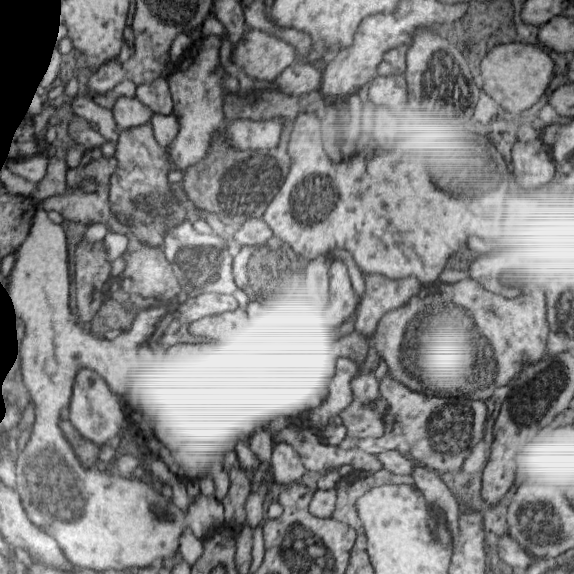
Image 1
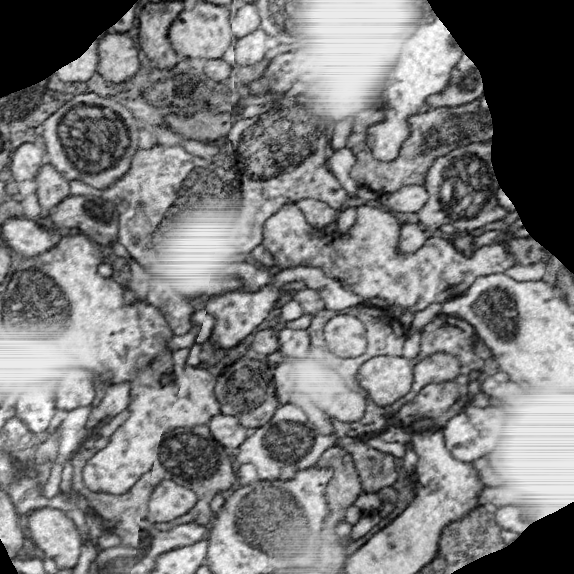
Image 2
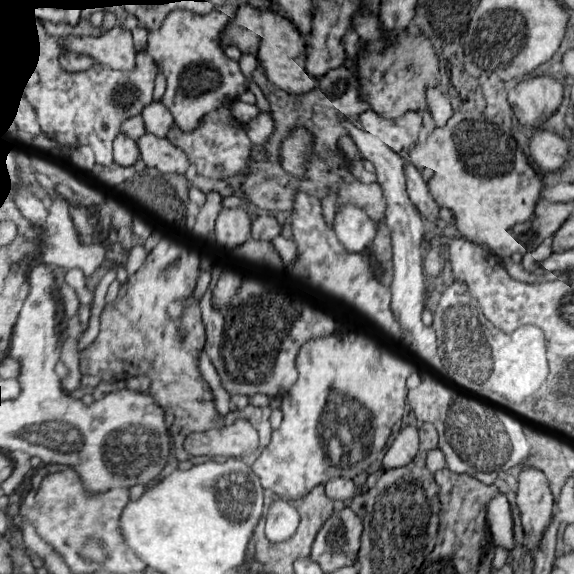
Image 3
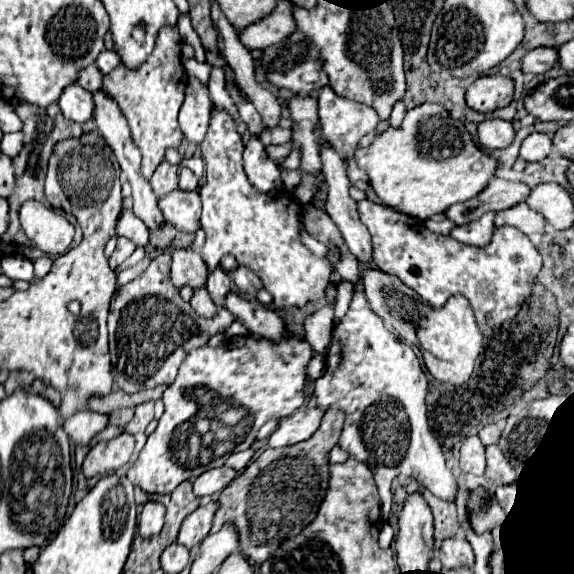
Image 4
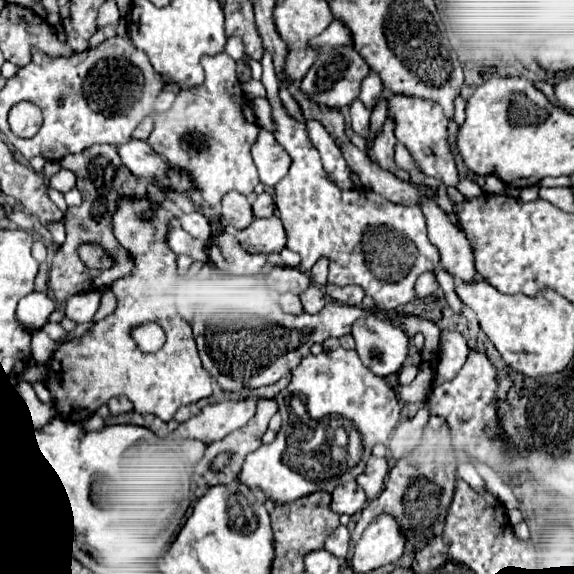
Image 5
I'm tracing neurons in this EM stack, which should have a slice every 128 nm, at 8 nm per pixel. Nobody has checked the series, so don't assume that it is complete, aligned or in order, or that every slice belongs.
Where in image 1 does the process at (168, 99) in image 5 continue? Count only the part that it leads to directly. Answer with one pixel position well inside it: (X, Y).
(166, 127)

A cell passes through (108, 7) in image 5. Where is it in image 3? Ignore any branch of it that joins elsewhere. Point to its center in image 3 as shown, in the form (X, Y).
(116, 47)

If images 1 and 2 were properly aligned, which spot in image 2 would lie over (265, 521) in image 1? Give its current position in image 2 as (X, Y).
(458, 237)

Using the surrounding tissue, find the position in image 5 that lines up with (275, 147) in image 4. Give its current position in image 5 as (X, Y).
(350, 158)

